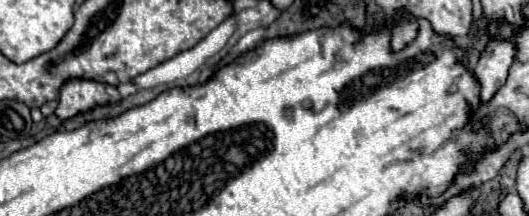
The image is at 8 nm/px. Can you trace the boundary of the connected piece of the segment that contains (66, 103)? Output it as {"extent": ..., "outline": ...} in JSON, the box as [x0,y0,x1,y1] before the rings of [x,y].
{"extent":[55,79,121,119],"outline":[[[69,79],[59,89],[55,115],[59,119],[69,119],[85,109],[91,109],[99,103],[119,101],[121,95],[117,87],[93,79]]]}

